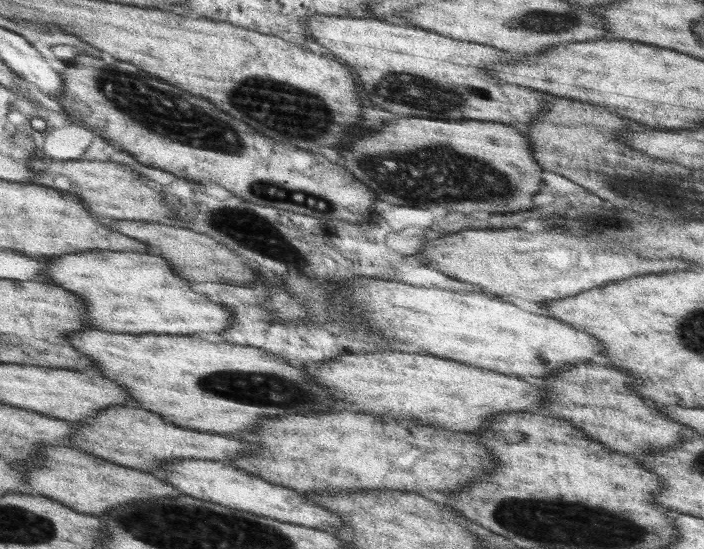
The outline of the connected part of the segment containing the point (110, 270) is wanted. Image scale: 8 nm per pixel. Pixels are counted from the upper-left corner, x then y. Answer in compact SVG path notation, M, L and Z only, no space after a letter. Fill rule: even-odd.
M94 251L86 254L69 254L50 262L48 282L66 290L78 292L88 302L88 316L98 330L128 332L128 334L196 334L196 332L222 332L230 327L233 316L230 309L218 303L217 298L192 292L188 280L172 270L173 265L165 257L154 252Z

